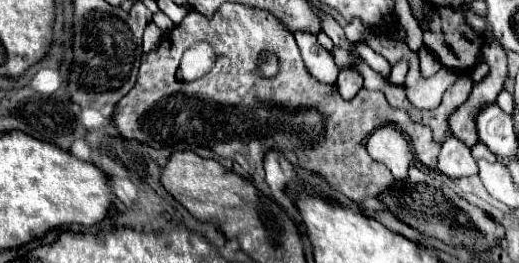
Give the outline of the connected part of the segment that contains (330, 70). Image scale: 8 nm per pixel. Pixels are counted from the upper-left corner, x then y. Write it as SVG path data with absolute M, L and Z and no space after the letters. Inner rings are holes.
M297 31L295 39L309 73L313 77L317 77L321 83L333 85L337 81L337 75L339 75L339 67L335 65L333 55L319 45L314 34Z

